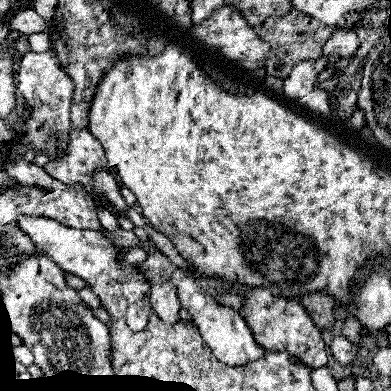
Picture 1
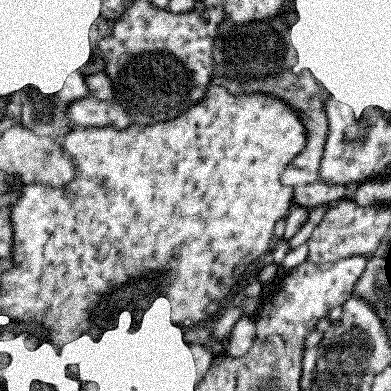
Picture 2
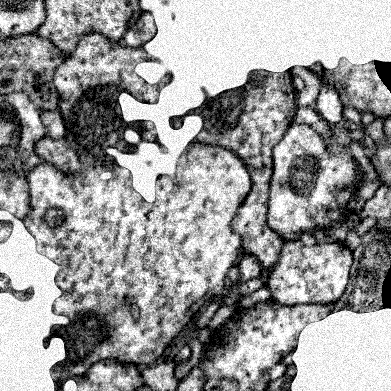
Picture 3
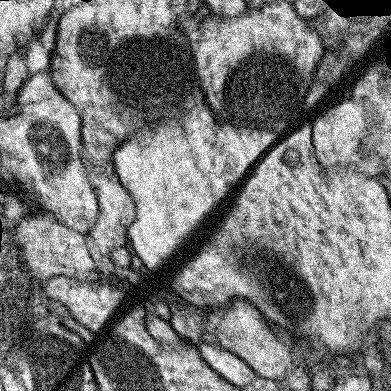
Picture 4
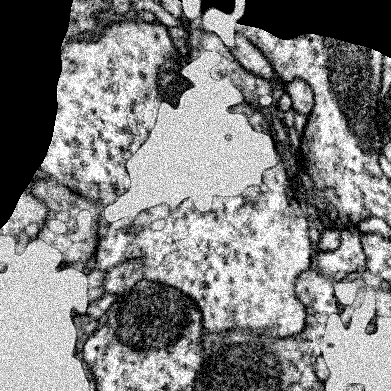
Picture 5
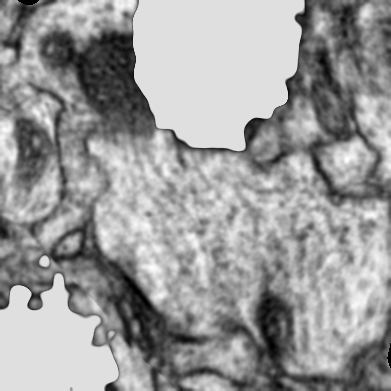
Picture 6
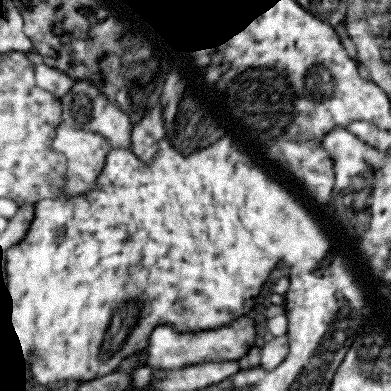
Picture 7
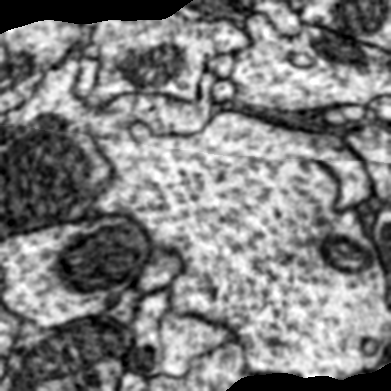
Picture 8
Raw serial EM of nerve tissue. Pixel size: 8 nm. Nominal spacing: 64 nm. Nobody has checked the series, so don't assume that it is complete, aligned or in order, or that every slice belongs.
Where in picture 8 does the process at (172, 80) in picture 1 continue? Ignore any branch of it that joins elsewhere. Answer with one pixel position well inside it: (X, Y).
(252, 223)

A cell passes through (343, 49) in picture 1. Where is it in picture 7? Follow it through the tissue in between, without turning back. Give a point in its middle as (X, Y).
(47, 79)

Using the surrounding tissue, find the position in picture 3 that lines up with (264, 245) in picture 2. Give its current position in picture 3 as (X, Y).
(219, 288)

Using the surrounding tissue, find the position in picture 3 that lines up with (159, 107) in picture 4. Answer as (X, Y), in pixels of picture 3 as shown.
(206, 131)

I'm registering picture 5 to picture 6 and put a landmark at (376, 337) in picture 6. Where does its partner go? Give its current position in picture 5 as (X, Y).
(70, 43)

